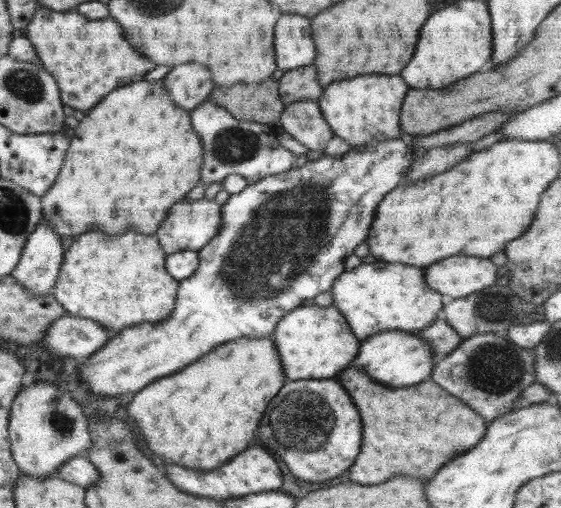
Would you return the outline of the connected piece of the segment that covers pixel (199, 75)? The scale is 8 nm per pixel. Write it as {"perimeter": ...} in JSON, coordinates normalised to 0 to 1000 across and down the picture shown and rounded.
{"perimeter":[[[355,122],[312,130],[289,157],[305,199],[339,219],[364,203],[383,173],[380,142]]]}

